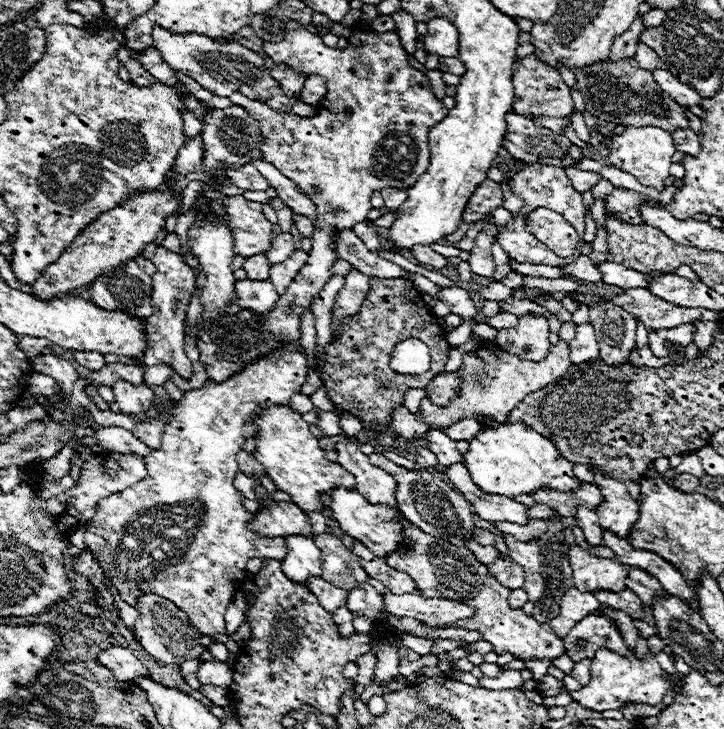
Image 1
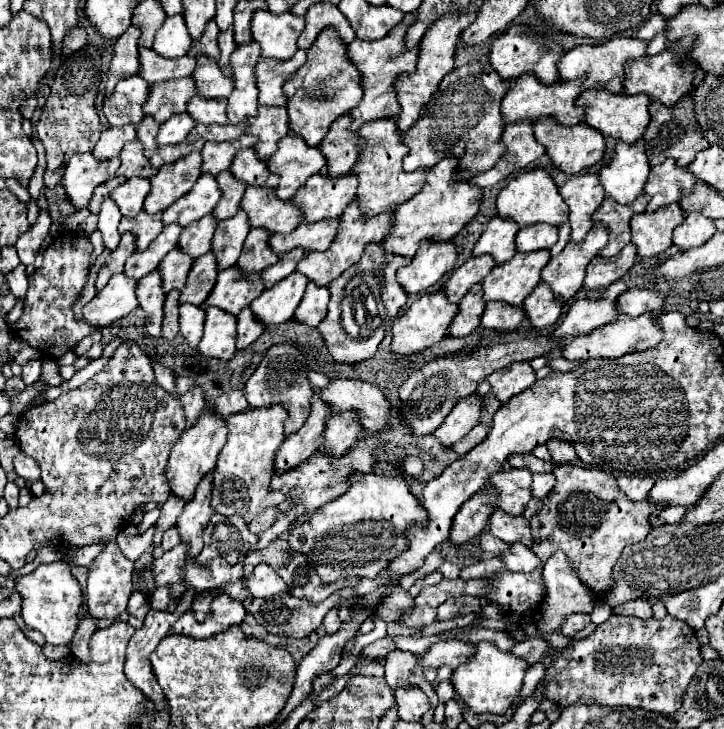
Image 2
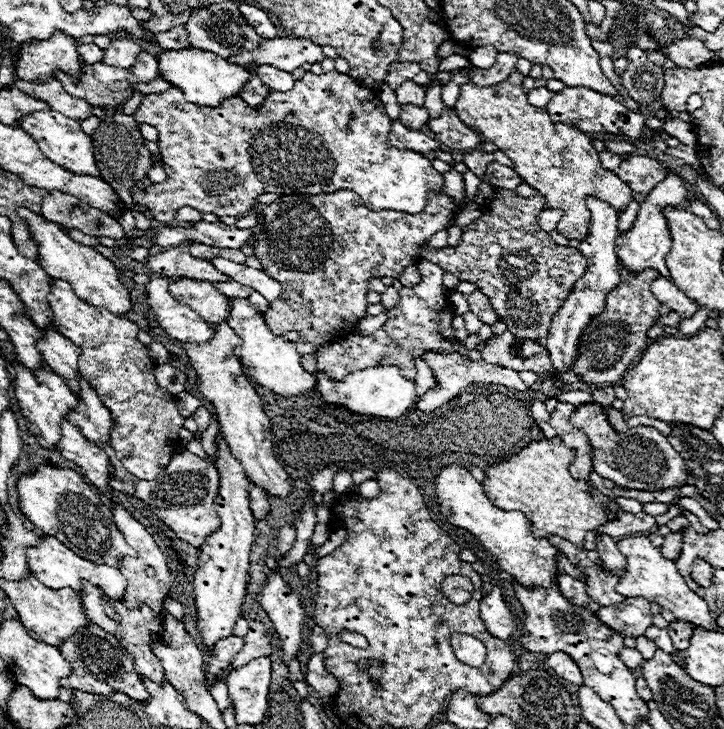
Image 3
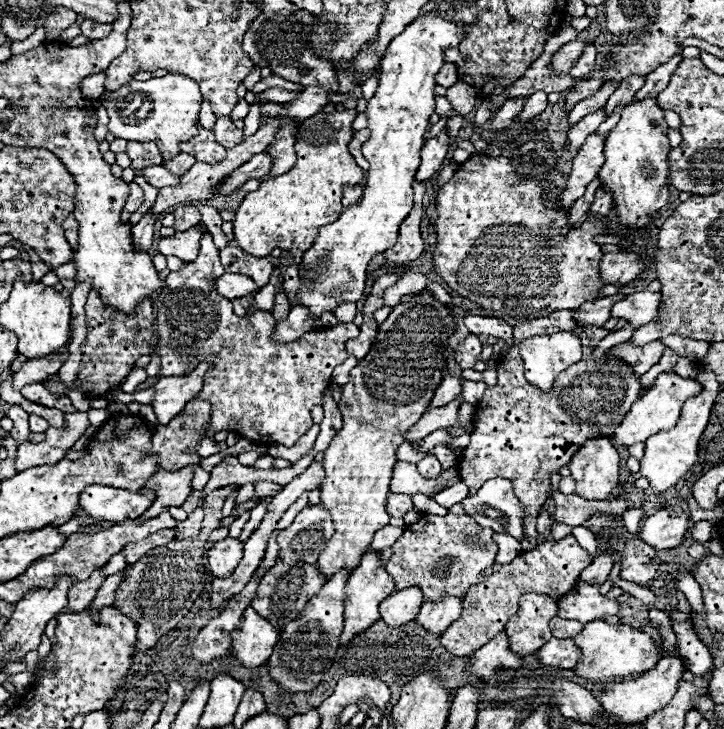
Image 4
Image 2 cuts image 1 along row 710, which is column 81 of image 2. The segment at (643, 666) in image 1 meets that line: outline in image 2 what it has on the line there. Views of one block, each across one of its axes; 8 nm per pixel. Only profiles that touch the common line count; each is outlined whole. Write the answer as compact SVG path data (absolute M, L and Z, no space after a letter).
M54 562L54 564L42 564L32 574L16 578L16 592L22 596L22 620L44 634L46 642L70 646L70 640L78 626L78 610L84 604L82 592L78 582L70 574L70 566L66 562Z

